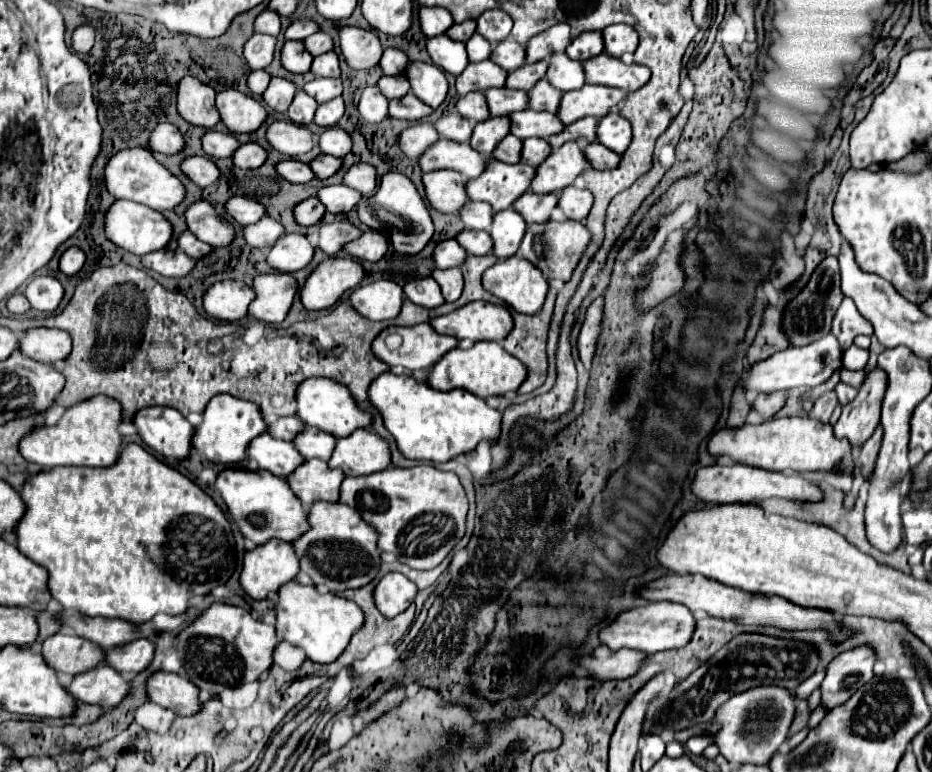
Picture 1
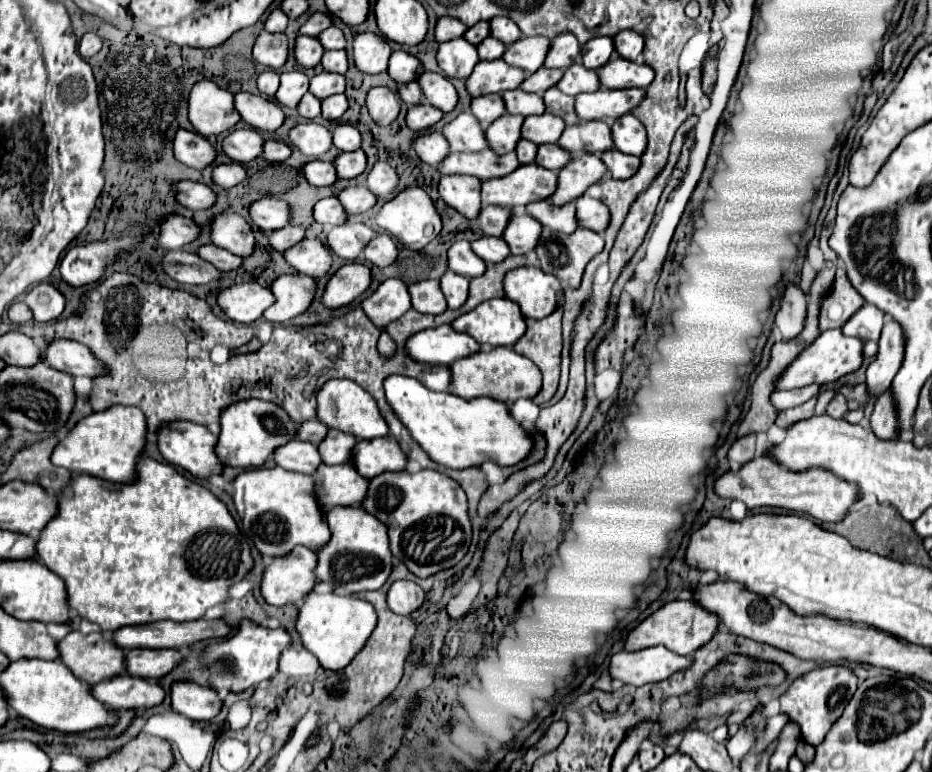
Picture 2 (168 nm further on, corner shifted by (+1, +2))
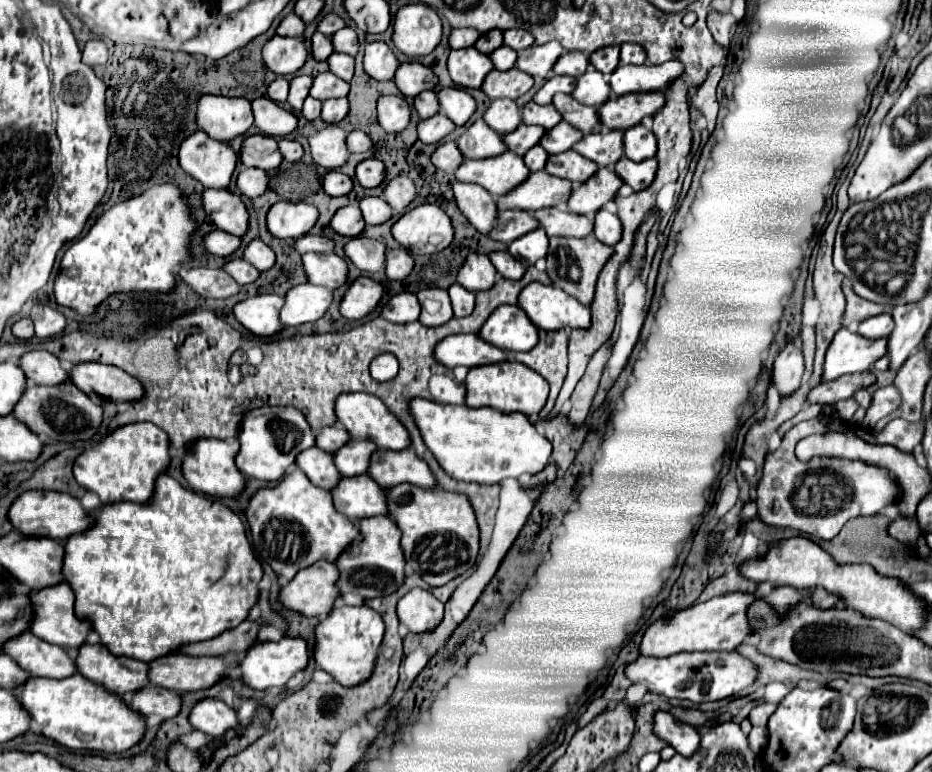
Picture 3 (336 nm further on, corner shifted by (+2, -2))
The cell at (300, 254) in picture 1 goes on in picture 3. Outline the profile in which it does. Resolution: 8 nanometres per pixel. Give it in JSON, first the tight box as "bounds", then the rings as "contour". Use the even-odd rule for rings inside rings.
{"bounds":[301,252,347,290],"contour":[[[309,252],[301,258],[305,276],[311,284],[333,290],[347,280],[347,262],[333,252]]]}

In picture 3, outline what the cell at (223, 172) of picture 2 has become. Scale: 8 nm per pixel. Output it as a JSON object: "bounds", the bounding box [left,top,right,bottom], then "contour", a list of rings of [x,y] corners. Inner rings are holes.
{"bounds":[237,168,267,196],"contour":[[[243,168],[237,174],[237,188],[243,196],[261,196],[267,190],[267,172],[261,168]]]}

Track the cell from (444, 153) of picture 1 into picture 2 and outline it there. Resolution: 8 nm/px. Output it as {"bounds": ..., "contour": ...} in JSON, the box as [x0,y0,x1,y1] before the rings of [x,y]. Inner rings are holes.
{"bounds":[440,148,520,180],"contour":[[[490,148],[482,152],[452,152],[440,166],[442,174],[470,174],[480,180],[502,178],[514,172],[520,166],[516,152],[510,154],[496,154]]]}

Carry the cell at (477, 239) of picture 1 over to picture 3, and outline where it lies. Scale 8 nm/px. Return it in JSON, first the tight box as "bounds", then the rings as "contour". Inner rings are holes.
{"bounds":[489,252,525,280],"contour":[[[491,252],[489,260],[497,268],[497,272],[501,276],[505,276],[505,278],[519,280],[523,276],[523,272],[525,272],[525,266],[519,260],[513,260],[513,256],[509,256],[509,252]]]}

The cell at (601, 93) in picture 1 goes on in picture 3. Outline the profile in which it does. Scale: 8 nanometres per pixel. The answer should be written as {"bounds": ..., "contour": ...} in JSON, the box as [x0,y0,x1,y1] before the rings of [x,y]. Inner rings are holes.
{"bounds":[597,92,665,130],"contour":[[[633,92],[625,96],[609,98],[597,108],[599,122],[607,128],[627,130],[641,122],[645,116],[653,116],[665,104],[663,92]]]}

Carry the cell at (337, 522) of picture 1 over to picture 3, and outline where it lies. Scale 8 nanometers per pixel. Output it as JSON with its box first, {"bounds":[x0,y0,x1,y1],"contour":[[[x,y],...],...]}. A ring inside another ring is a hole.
{"bounds":[335,516,405,600],"contour":[[[373,516],[357,520],[357,530],[361,538],[353,540],[335,562],[335,566],[339,568],[339,580],[337,580],[339,592],[361,594],[365,600],[395,592],[405,578],[403,572],[405,558],[399,546],[401,530],[397,528],[397,524],[393,524],[393,520],[389,520],[389,516]]]}

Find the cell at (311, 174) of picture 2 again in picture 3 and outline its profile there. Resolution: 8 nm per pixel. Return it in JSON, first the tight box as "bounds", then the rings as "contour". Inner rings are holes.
{"bounds":[323,170,353,196],"contour":[[[331,170],[323,176],[323,190],[325,194],[329,196],[343,196],[343,194],[349,194],[353,188],[351,184],[351,178],[337,172],[337,170]]]}

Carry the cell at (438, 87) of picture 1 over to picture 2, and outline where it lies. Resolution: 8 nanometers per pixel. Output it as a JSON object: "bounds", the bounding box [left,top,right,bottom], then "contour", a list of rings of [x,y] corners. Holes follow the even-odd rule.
{"bounds":[418,72,458,112],"contour":[[[424,72],[418,78],[418,84],[424,90],[426,100],[436,106],[442,112],[452,112],[458,104],[458,92],[452,86],[452,82],[448,78],[444,78],[442,74],[434,74],[434,72]]]}

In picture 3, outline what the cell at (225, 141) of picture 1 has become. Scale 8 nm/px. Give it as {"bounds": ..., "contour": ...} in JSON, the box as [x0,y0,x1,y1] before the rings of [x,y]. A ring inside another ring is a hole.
{"bounds":[239,134,283,170],"contour":[[[265,134],[245,138],[239,152],[239,160],[245,166],[257,166],[263,170],[273,170],[283,162],[277,150],[277,140]]]}

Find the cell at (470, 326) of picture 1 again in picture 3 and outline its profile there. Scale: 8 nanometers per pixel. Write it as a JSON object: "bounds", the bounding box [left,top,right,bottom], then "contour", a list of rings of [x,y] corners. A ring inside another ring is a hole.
{"bounds":[477,306,537,352],"contour":[[[517,306],[495,308],[477,336],[501,350],[515,352],[525,352],[537,344],[537,328]]]}

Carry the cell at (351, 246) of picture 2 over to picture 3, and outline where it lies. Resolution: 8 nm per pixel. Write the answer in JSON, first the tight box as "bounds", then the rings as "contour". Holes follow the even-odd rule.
{"bounds":[345,236,385,272],"contour":[[[355,236],[351,238],[345,246],[345,256],[363,272],[379,272],[383,268],[383,260],[385,260],[385,246],[379,240],[373,238],[363,238],[363,236]]]}

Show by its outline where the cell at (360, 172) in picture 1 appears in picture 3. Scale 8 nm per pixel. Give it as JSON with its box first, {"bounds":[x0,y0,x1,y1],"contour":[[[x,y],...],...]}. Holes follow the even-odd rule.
{"bounds":[381,176,415,214],"contour":[[[395,176],[383,184],[381,198],[393,208],[395,214],[403,214],[405,206],[415,198],[415,186],[405,176]]]}

